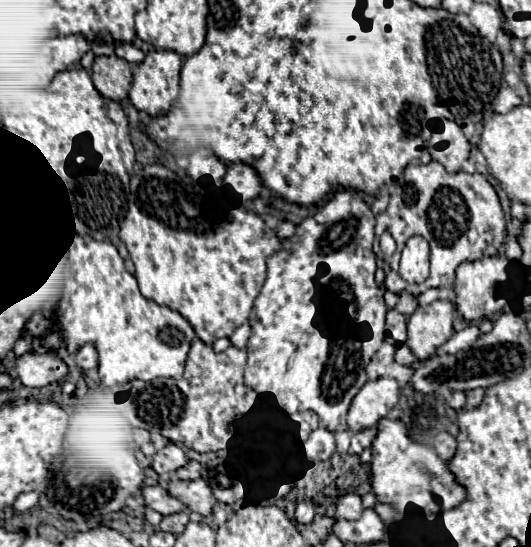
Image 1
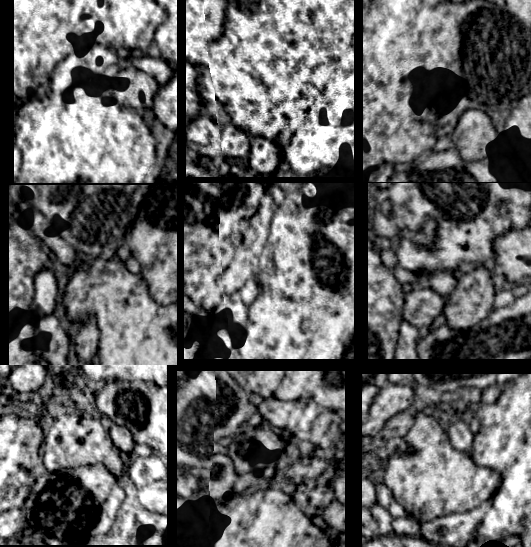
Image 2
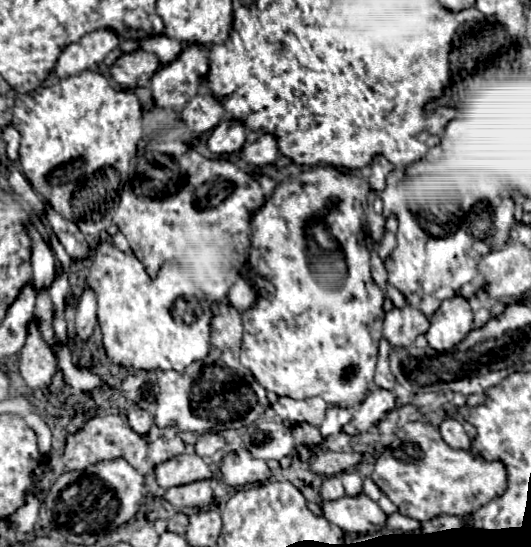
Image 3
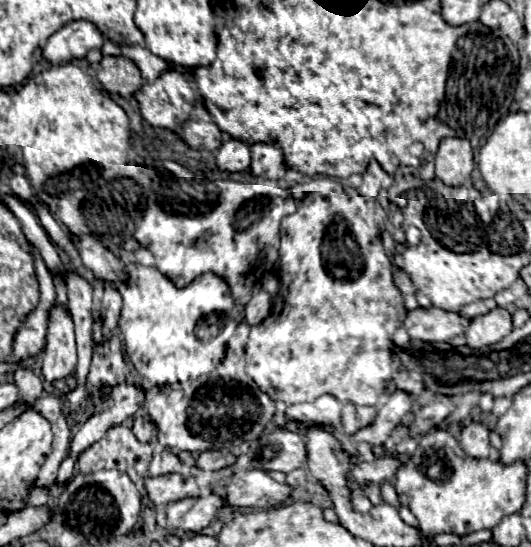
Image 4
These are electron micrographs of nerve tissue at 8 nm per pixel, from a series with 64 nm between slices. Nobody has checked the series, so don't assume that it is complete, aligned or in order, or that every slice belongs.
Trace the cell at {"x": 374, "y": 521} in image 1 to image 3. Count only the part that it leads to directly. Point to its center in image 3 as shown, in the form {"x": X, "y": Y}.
{"x": 359, "y": 515}

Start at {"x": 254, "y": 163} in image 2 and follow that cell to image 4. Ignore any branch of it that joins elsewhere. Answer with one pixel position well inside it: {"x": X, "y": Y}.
{"x": 269, "y": 164}

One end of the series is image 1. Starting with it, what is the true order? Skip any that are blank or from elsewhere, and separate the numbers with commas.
1, 2, 3, 4

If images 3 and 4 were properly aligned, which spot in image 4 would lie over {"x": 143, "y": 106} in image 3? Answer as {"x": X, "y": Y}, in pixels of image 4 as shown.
{"x": 127, "y": 117}

